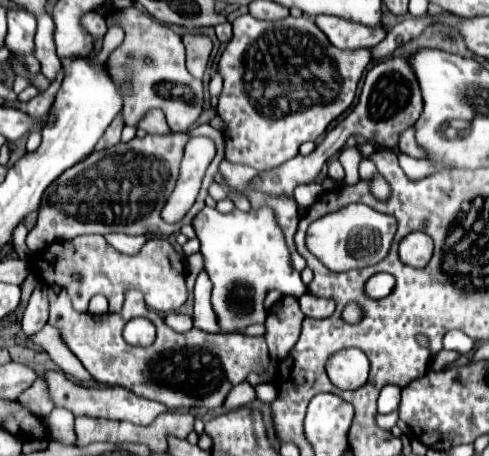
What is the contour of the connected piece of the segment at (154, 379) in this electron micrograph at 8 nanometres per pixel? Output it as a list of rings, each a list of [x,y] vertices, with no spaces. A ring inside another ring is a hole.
[[[60,287],[48,289],[50,299],[50,319],[48,323],[62,331],[62,339],[70,351],[82,361],[88,373],[102,385],[122,385],[138,397],[158,401],[168,409],[180,407],[220,407],[228,391],[246,381],[252,371],[276,373],[276,363],[270,361],[264,337],[246,337],[238,333],[206,333],[192,329],[188,333],[176,333],[168,329],[164,317],[150,311],[142,301],[142,293],[128,291],[124,307],[120,313],[76,313],[66,291]],[[132,317],[148,317],[156,329],[158,337],[154,345],[142,349],[132,347],[122,337],[122,327]]]

